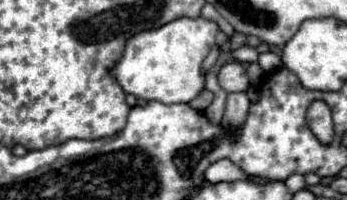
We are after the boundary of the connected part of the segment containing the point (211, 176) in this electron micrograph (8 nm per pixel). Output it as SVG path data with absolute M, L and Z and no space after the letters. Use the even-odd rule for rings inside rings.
M227 158L213 162L213 164L205 170L205 180L207 180L207 182L213 182L213 184L215 184L215 182L245 180L245 178L247 178L247 174L245 174L241 168L233 166L233 162L227 160Z

